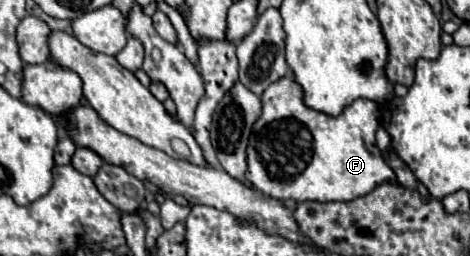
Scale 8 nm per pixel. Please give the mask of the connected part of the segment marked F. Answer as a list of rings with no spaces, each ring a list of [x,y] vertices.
[[[282,77],[272,83],[262,93],[262,115],[252,127],[252,135],[246,149],[246,179],[264,195],[286,201],[294,199],[304,201],[354,201],[368,195],[380,183],[396,183],[392,167],[382,159],[380,149],[376,147],[376,129],[378,129],[378,105],[370,99],[356,99],[350,103],[336,119],[310,111],[302,103],[302,89],[294,83],[292,77]]]

